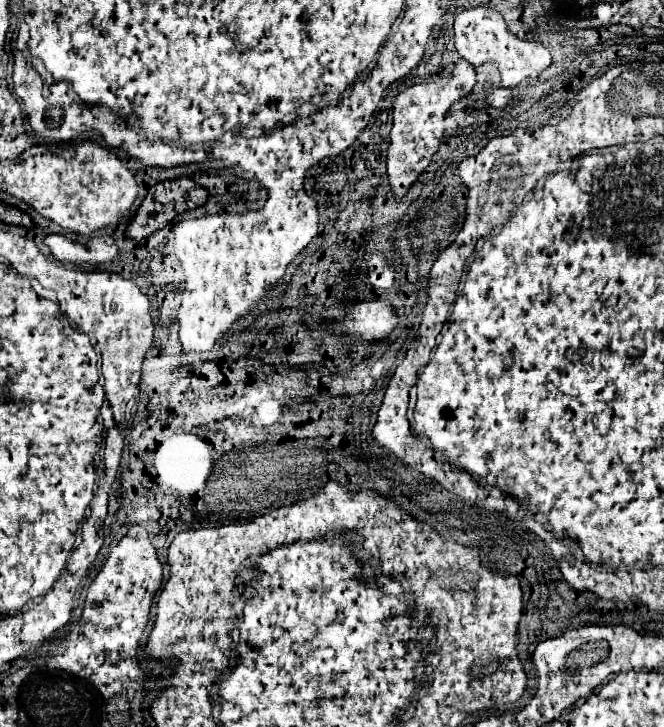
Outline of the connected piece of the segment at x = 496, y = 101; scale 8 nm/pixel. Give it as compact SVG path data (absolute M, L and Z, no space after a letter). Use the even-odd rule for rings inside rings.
M496 88L494 94L488 98L488 104L494 106L494 108L502 108L502 106L506 106L506 102L510 98L512 98L512 94L510 94L508 88Z

